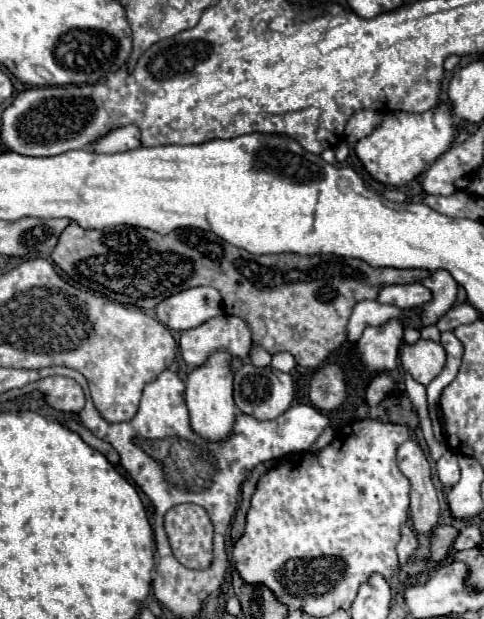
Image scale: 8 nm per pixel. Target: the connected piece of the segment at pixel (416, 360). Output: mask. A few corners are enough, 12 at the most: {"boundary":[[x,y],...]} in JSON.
{"boundary":[[427,339],[403,341],[403,371],[421,385],[445,365],[445,349]]}

